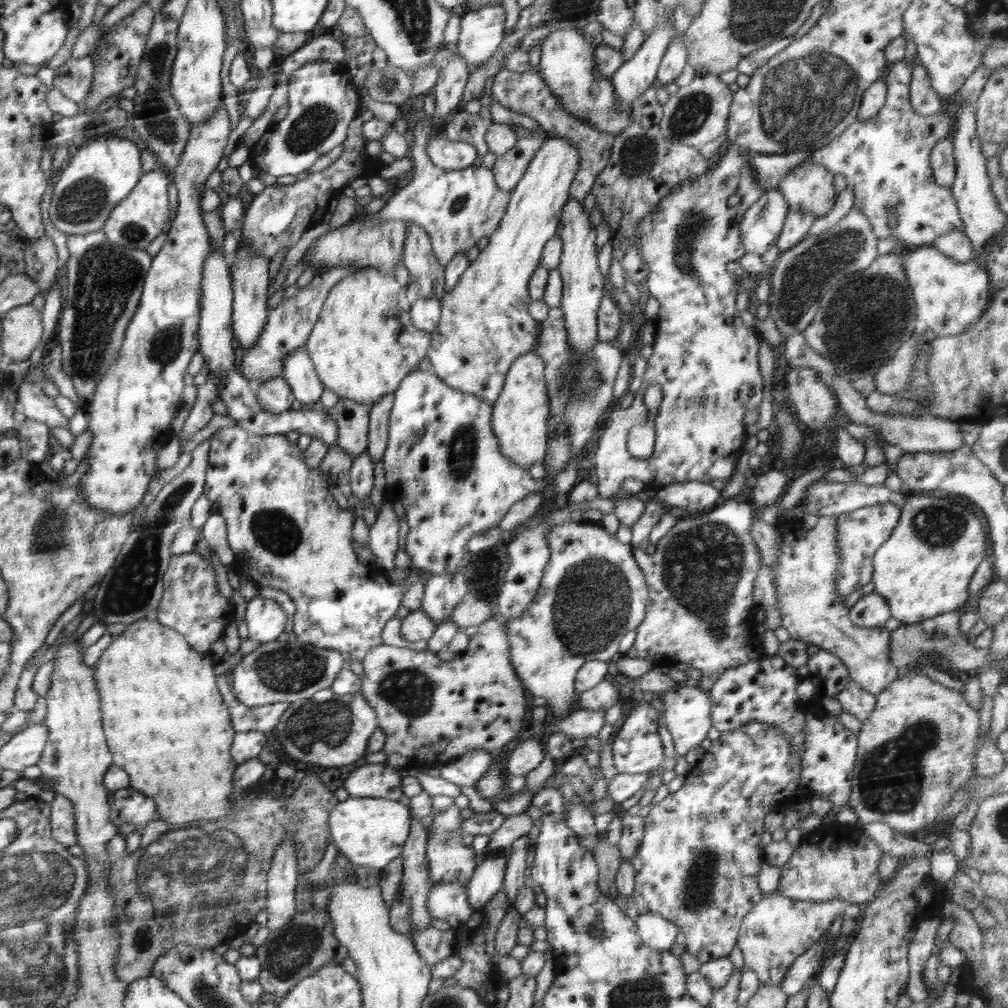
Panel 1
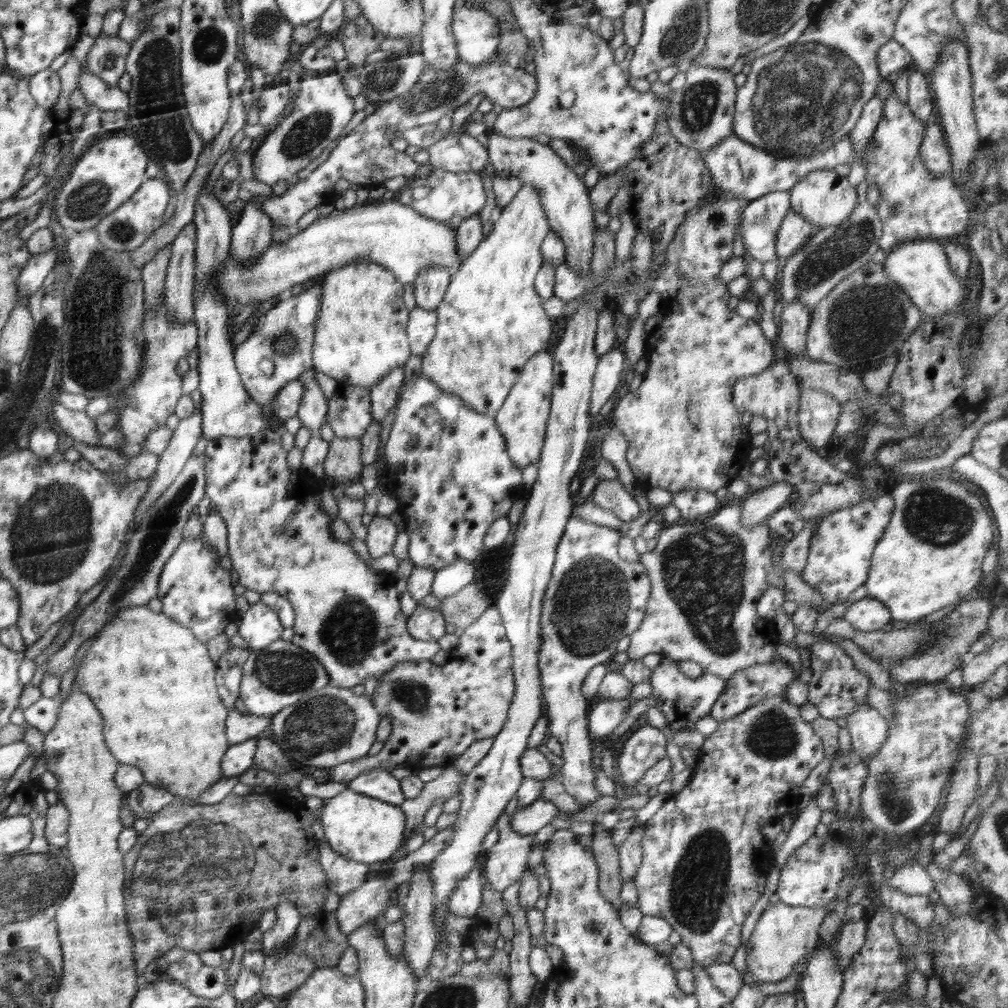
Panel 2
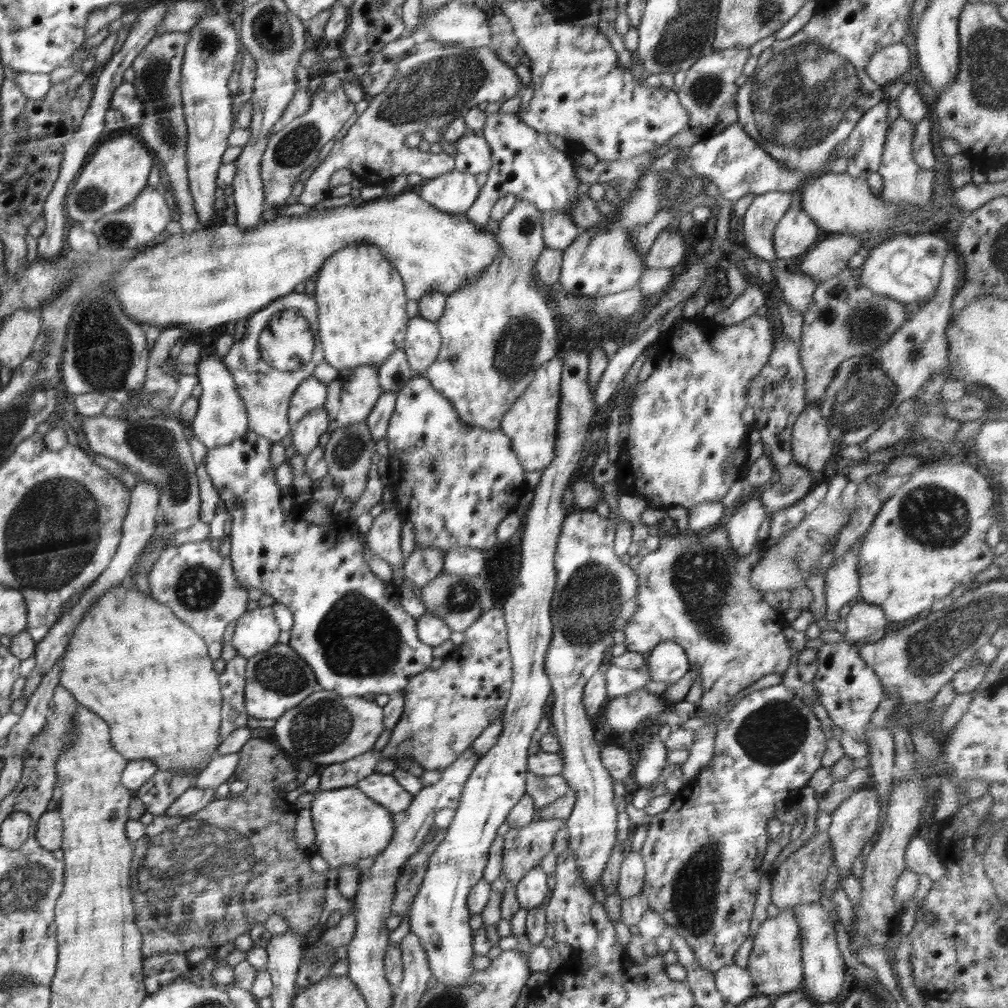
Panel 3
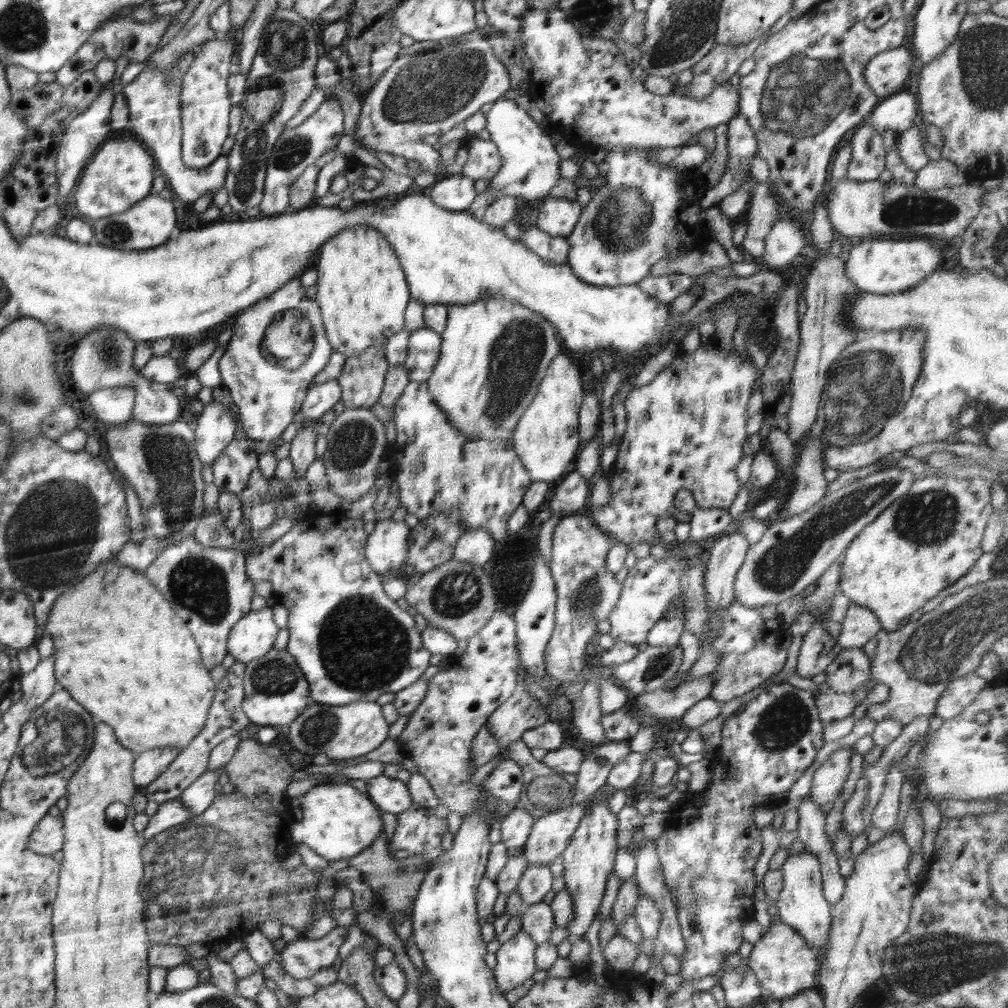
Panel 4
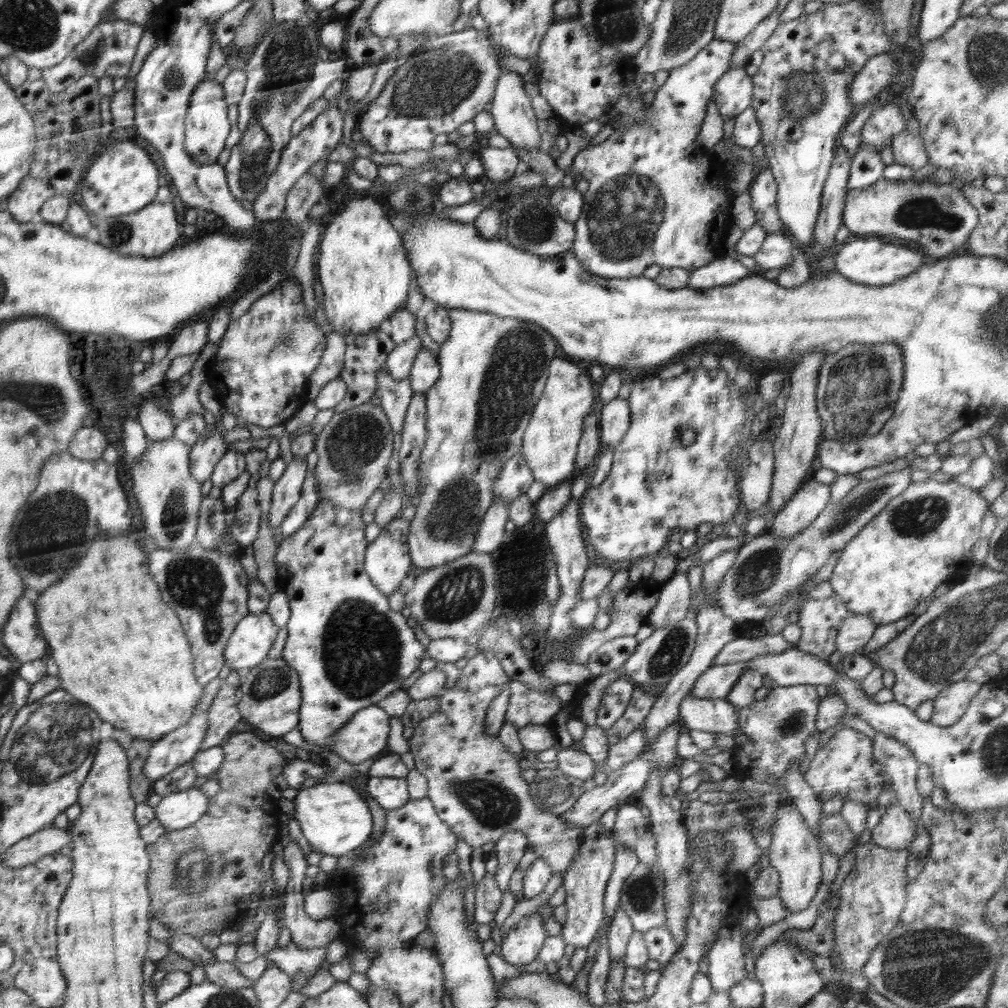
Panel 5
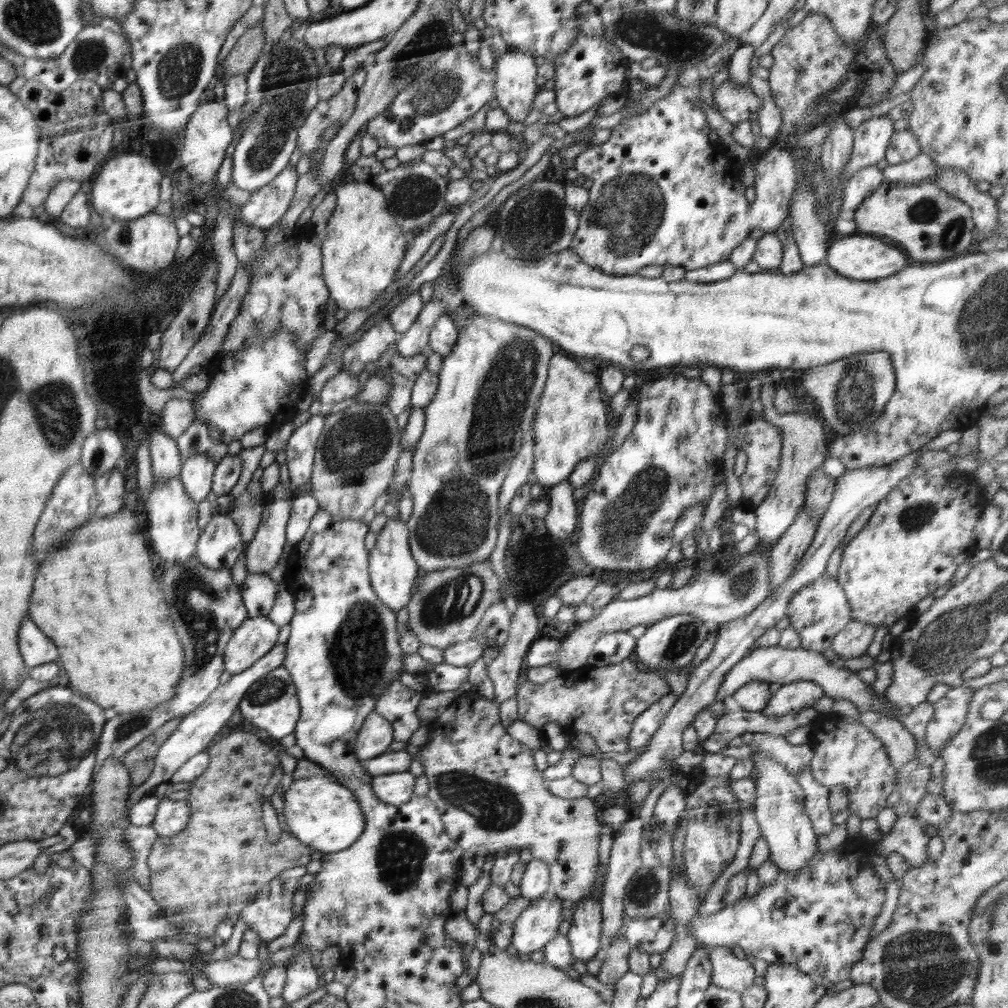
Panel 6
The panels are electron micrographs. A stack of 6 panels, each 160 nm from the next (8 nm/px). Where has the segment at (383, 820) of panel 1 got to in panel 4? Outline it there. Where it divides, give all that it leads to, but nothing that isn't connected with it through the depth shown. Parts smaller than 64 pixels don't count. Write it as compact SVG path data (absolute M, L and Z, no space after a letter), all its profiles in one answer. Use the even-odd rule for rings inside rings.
M350 783L312 787L300 805L302 822L291 825L293 843L306 844L327 861L344 860L368 848L383 830L380 811L370 798Z

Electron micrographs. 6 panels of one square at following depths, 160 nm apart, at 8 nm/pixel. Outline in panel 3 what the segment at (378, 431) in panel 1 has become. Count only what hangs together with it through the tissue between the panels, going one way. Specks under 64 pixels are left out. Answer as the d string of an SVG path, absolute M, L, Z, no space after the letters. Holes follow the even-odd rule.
M396 349L386 362L377 368L378 384L381 392L387 390L400 390L412 377L413 372L409 367L406 353L403 349Z

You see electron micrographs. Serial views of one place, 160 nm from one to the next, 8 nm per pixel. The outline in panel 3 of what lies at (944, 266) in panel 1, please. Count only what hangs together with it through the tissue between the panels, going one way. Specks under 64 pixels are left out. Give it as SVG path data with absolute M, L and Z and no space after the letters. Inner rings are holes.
M934 234L898 236L888 241L869 245L869 254L861 265L861 283L872 292L893 298L899 303L920 302L925 304L934 294L941 281L943 264L948 254L948 244Z

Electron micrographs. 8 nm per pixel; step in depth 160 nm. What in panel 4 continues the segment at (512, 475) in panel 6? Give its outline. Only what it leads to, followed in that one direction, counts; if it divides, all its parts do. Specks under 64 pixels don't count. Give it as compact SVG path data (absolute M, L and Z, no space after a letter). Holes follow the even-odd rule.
M485 528L466 531L454 548L453 560L483 567L494 553L494 544L496 541Z

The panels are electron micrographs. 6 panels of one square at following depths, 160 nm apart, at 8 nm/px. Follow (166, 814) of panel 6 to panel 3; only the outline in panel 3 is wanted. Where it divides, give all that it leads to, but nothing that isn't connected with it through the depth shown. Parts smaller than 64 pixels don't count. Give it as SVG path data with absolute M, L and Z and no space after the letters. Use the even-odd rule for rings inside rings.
M238 753L214 756L197 774L195 786L201 789L216 789L235 774L240 755Z

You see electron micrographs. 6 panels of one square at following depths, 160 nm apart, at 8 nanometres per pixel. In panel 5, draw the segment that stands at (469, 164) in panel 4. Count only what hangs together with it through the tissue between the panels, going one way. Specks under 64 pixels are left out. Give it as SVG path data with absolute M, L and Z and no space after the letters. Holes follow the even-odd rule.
M486 145L478 151L477 156L484 168L483 176L491 185L514 179L519 156L512 147L493 148Z

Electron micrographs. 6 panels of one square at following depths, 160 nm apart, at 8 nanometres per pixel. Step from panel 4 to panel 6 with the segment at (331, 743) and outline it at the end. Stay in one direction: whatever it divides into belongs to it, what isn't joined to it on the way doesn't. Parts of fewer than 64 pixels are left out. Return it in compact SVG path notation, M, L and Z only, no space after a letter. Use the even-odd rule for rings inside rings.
M372 711L364 719L358 731L354 743L356 758L362 762L368 762L368 760L386 753L393 741L392 725L376 711Z

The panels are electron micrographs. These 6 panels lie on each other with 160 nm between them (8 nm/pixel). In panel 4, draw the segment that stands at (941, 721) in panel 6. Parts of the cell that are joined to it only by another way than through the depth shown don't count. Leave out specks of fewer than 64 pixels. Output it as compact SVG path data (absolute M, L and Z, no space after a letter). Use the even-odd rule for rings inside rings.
M974 673L956 678L941 692L940 700L936 703L935 714L941 716L944 721L958 716L987 684L984 678Z

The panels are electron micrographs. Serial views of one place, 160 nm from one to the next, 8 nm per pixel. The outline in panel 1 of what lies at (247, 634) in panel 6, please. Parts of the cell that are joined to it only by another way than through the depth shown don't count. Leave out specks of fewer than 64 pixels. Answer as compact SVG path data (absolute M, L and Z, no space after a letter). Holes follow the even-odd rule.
M256 596L248 602L244 618L250 638L261 644L274 642L286 628L286 615L274 600Z

